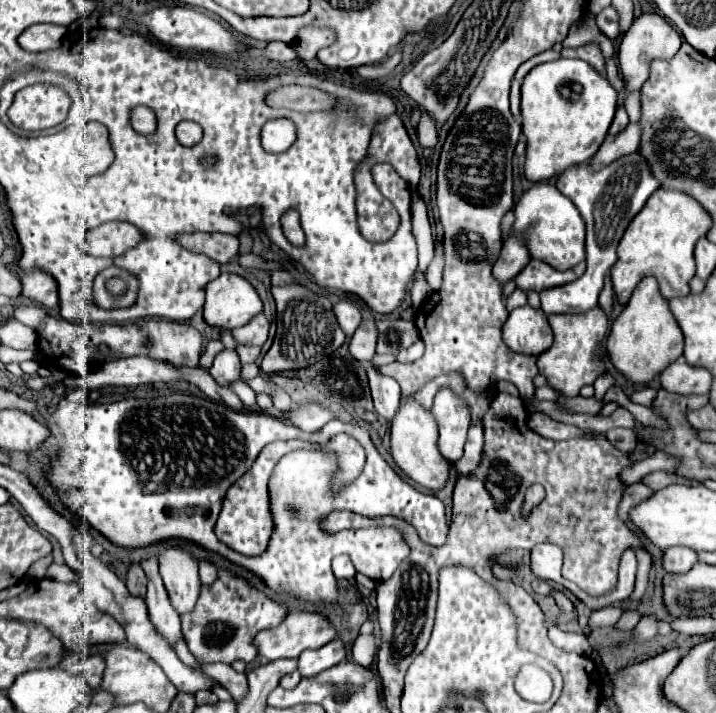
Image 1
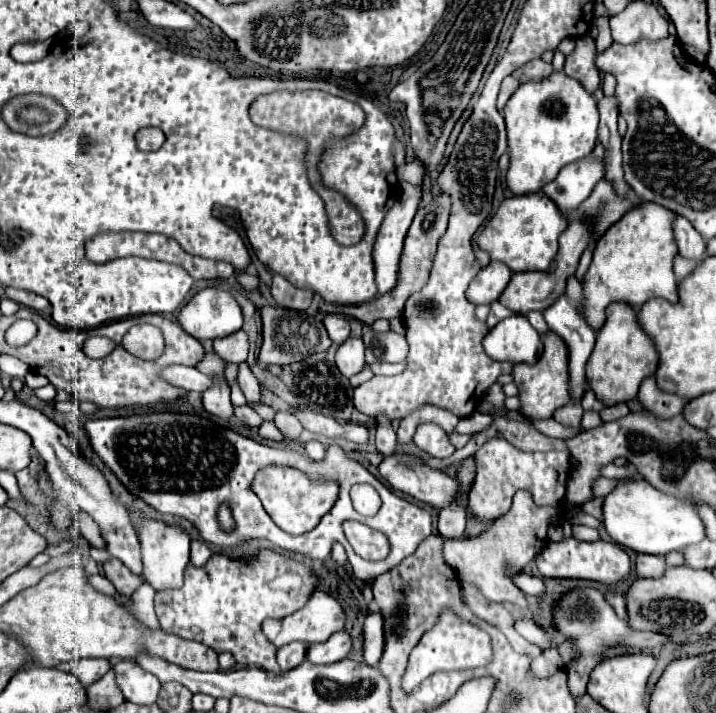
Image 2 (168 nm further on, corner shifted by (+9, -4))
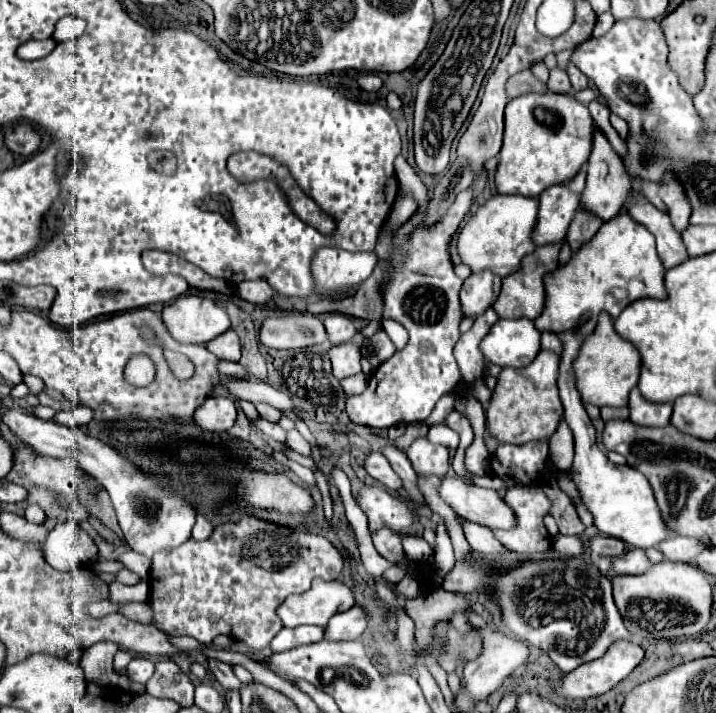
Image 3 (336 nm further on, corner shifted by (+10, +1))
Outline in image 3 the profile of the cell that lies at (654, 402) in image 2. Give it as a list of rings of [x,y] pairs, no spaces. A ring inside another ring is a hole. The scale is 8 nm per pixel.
[[[639,389],[629,395],[629,421],[641,427],[667,427],[671,419],[669,403],[649,403],[641,397]]]

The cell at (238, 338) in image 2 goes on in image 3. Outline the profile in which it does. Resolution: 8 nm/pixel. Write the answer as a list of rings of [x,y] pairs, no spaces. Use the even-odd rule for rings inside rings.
[[[233,329],[221,333],[219,337],[215,337],[213,341],[205,343],[207,349],[217,357],[217,359],[225,359],[225,361],[239,361],[241,357],[241,347],[239,347],[239,337]]]

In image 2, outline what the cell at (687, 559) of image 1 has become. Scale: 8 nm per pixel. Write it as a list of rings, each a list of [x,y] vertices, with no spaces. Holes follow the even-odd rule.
[[[638,554],[636,558],[636,572],[642,578],[660,578],[664,576],[668,564],[664,556],[652,556],[652,554]]]

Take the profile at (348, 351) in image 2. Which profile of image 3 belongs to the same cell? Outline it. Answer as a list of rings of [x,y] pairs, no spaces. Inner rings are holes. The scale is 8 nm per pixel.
[[[349,341],[345,345],[337,345],[329,349],[329,359],[333,365],[333,375],[337,379],[345,379],[351,375],[357,375],[361,371],[361,353],[359,347]]]

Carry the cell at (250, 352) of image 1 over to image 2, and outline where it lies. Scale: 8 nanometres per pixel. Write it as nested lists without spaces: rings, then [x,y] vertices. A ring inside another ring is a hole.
[[[246,362],[238,364],[238,384],[240,384],[246,400],[260,402],[260,384],[254,378],[254,374],[252,374],[252,370],[250,370],[250,366]]]

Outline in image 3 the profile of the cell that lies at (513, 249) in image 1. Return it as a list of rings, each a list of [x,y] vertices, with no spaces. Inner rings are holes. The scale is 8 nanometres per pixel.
[[[489,271],[469,275],[469,279],[463,283],[463,289],[461,289],[463,317],[475,319],[493,305],[493,301],[499,295],[497,281],[499,281],[499,277],[493,277],[493,273],[489,273]]]

